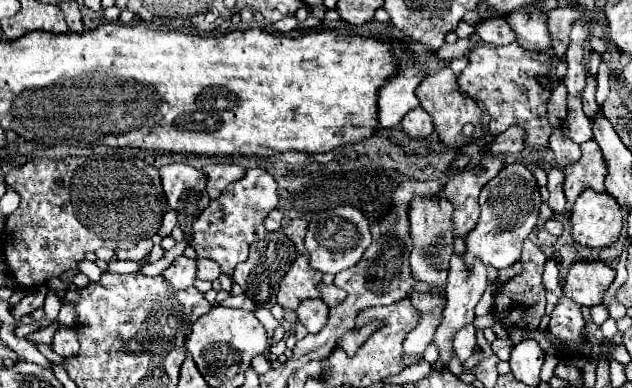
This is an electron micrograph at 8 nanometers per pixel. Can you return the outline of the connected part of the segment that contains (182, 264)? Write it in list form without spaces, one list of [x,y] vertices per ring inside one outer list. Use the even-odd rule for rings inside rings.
[[[179,255],[165,271],[163,277],[175,287],[175,289],[189,289],[195,281],[197,265],[195,261],[189,261],[185,255]]]

